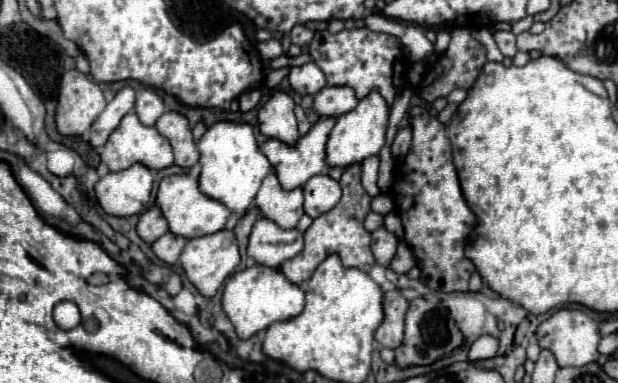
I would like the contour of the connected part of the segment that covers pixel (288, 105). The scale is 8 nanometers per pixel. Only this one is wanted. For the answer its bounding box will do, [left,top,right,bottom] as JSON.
[257,93,299,145]

